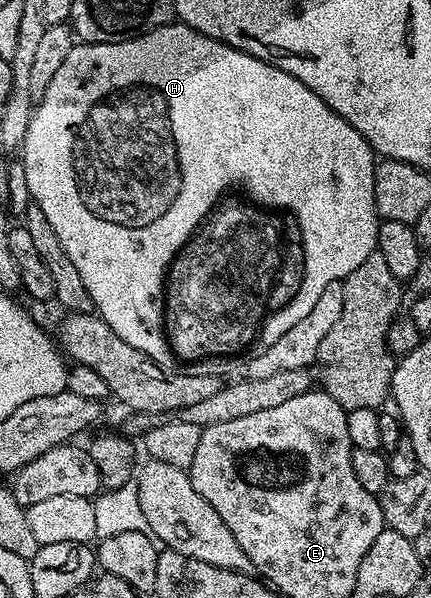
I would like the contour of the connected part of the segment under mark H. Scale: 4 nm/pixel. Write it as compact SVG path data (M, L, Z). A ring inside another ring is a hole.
M171 22L146 32L135 40L115 44L75 43L72 54L64 58L64 66L56 70L56 78L48 82L44 94L37 101L34 117L28 122L28 134L22 143L20 157L24 170L27 171L31 201L38 204L40 210L44 210L44 218L48 218L52 230L56 230L56 238L60 238L60 246L68 250L68 258L72 258L76 270L80 270L84 286L94 303L94 312L114 331L116 338L124 338L128 346L136 346L140 354L148 354L148 358L152 358L161 368L167 370L173 369L176 364L176 357L164 335L164 285L168 269L174 263L174 257L185 248L186 241L198 231L203 221L223 199L222 191L225 188L239 184L240 187L246 188L245 195L251 201L270 210L287 208L302 231L302 252L306 255L306 269L302 272L302 281L299 282L294 297L283 308L278 308L275 312L273 309L263 319L256 341L258 352L268 350L272 342L278 341L287 330L292 330L292 326L297 326L316 307L316 301L328 286L345 280L346 276L352 274L352 270L356 270L356 266L360 266L360 262L364 262L364 258L371 256L378 247L380 217L374 205L376 153L369 142L344 118L340 118L340 114L330 109L315 92L308 90L308 86L300 82L300 78L292 78L292 74L252 54L236 50L216 38L208 38L181 22Z

